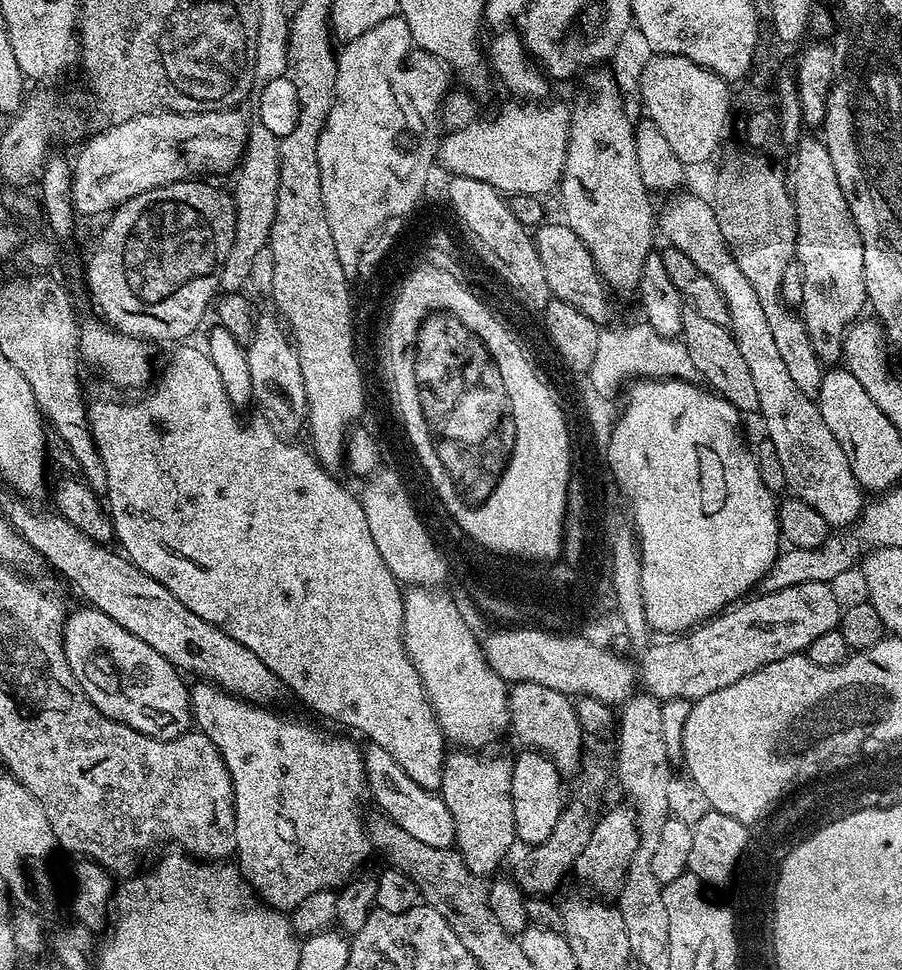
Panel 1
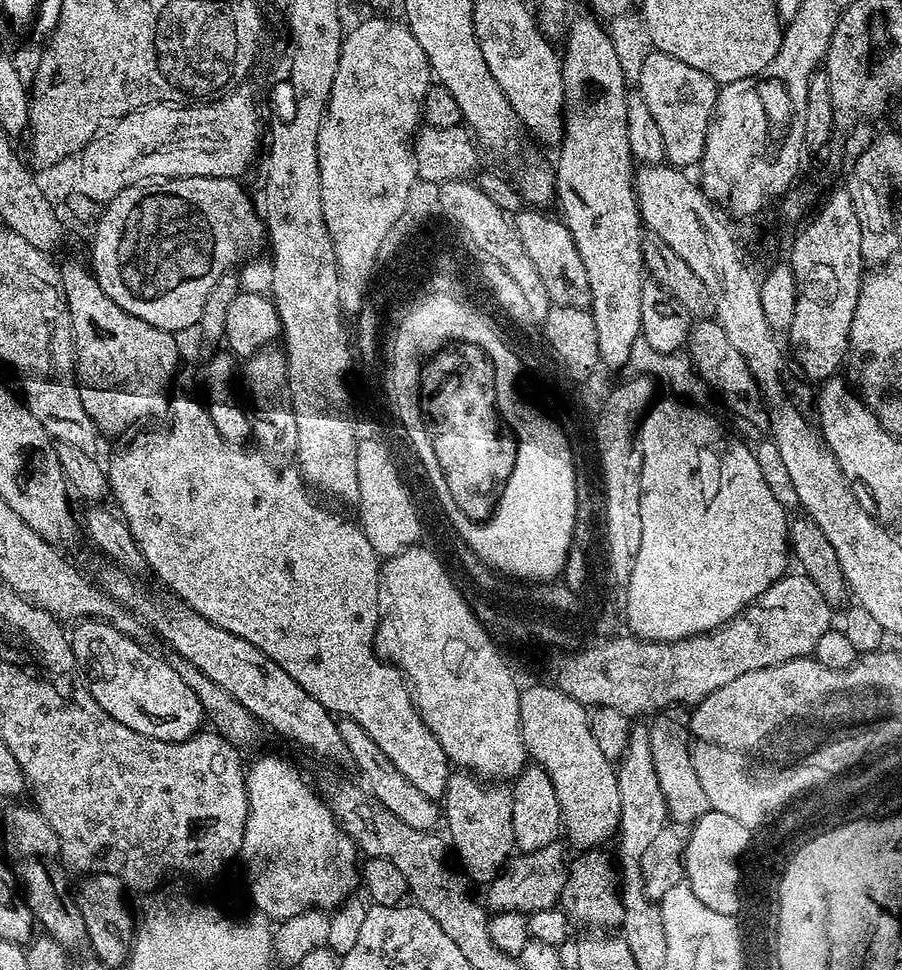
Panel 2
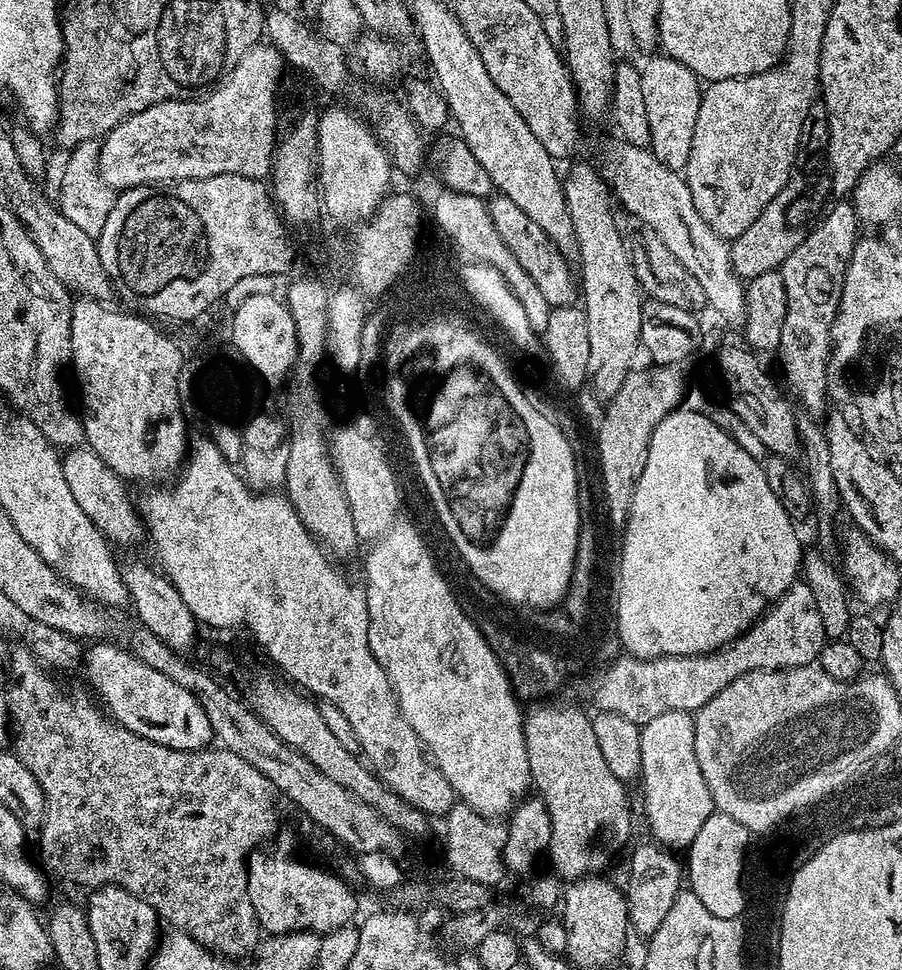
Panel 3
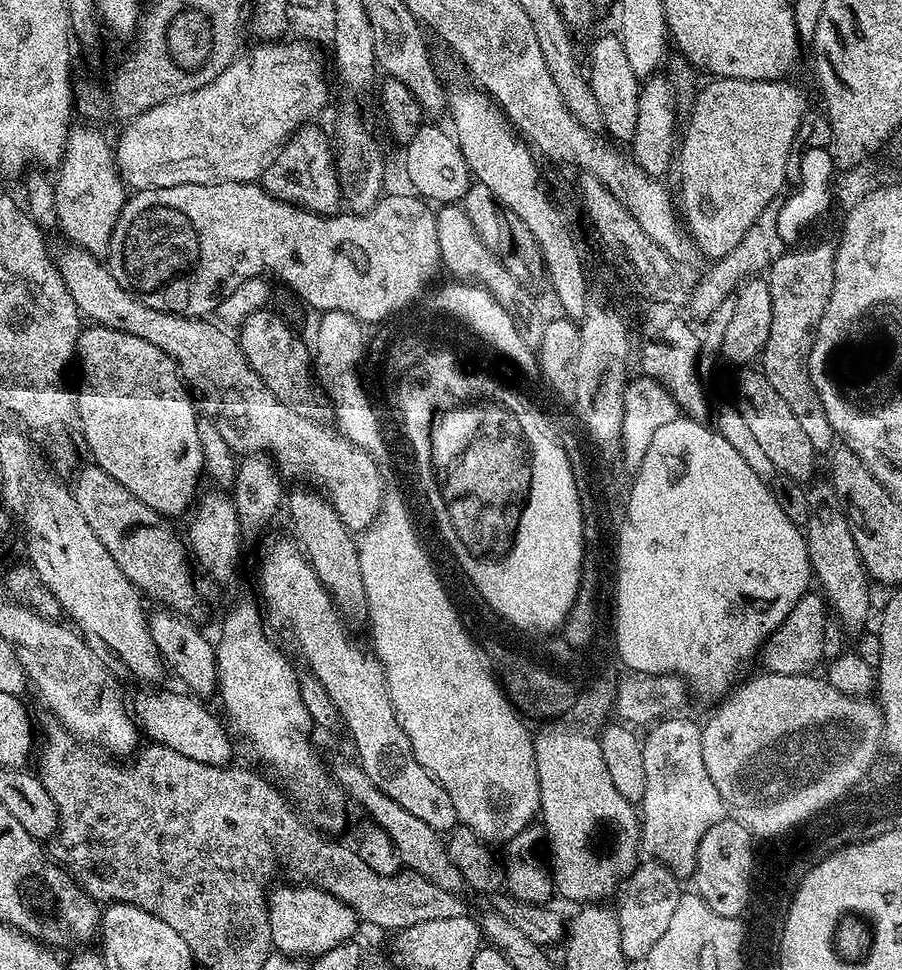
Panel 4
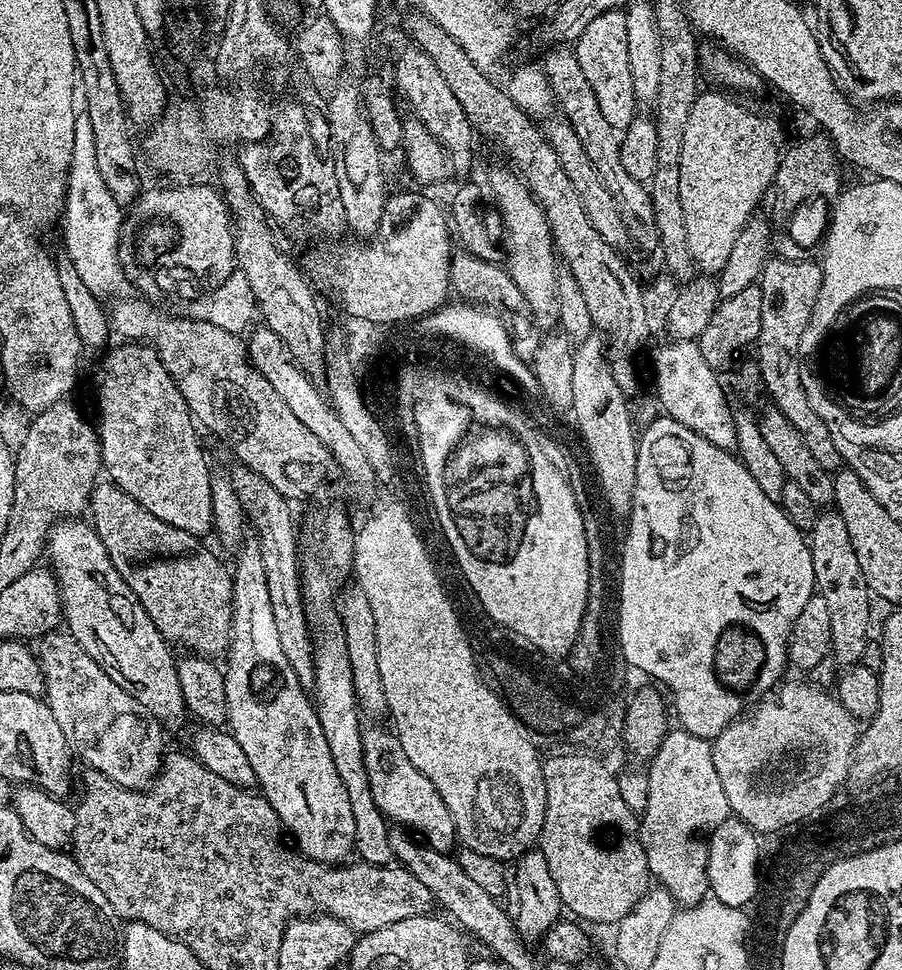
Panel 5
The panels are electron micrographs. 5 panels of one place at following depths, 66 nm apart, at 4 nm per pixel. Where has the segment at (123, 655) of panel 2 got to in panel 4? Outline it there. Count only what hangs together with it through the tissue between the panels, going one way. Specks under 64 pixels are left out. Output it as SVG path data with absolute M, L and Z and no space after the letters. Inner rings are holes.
M144 688L132 702L132 712L137 725L151 741L164 744L176 750L183 757L210 765L226 766L232 756L232 740L223 724L189 693L172 690L156 692L154 688Z

